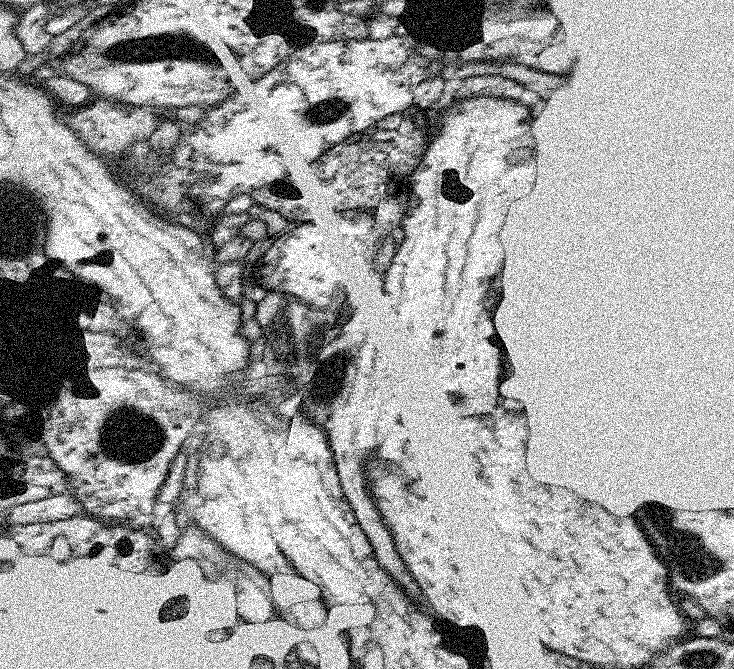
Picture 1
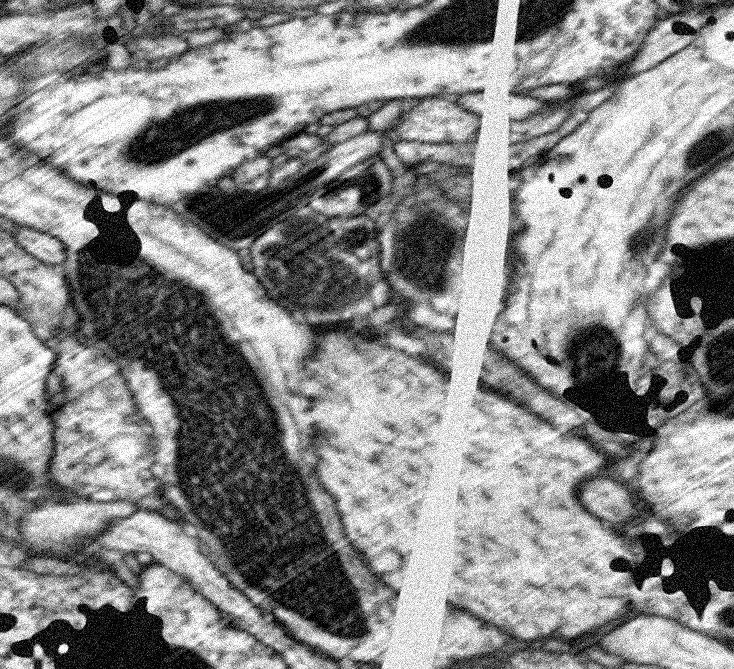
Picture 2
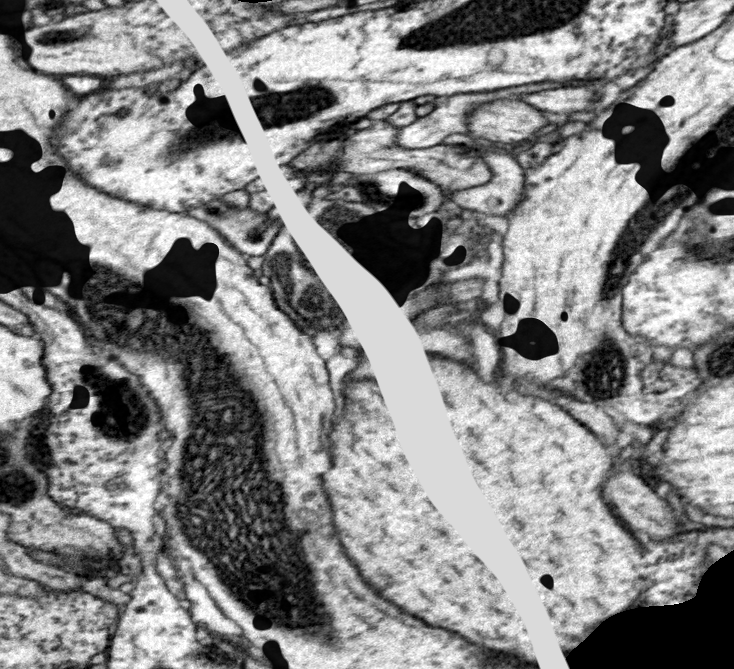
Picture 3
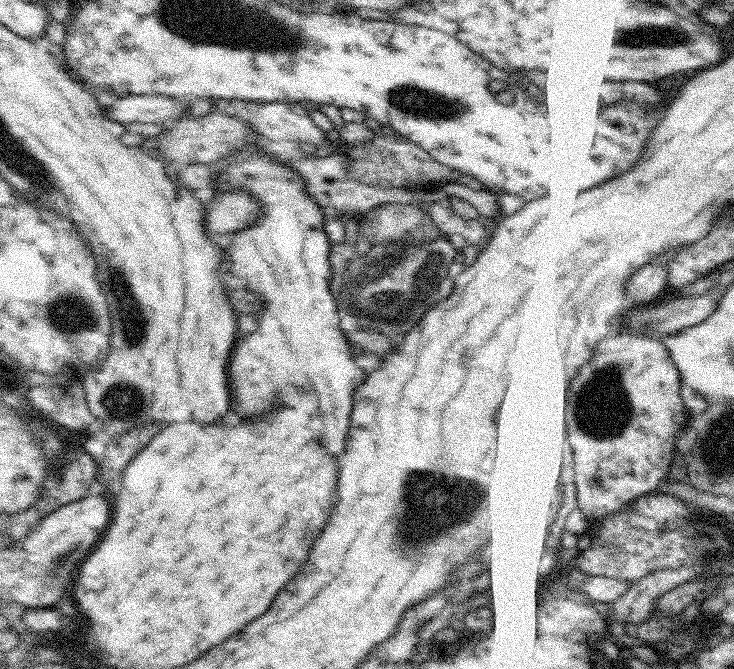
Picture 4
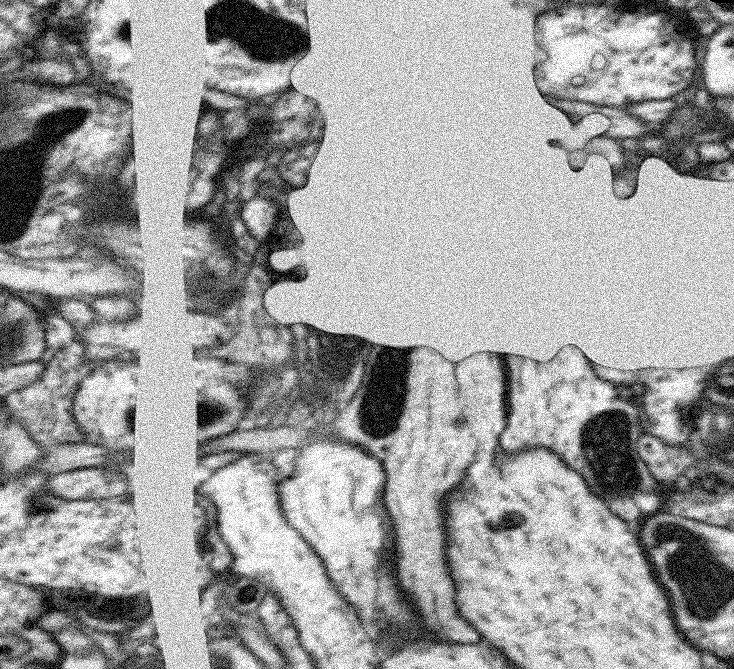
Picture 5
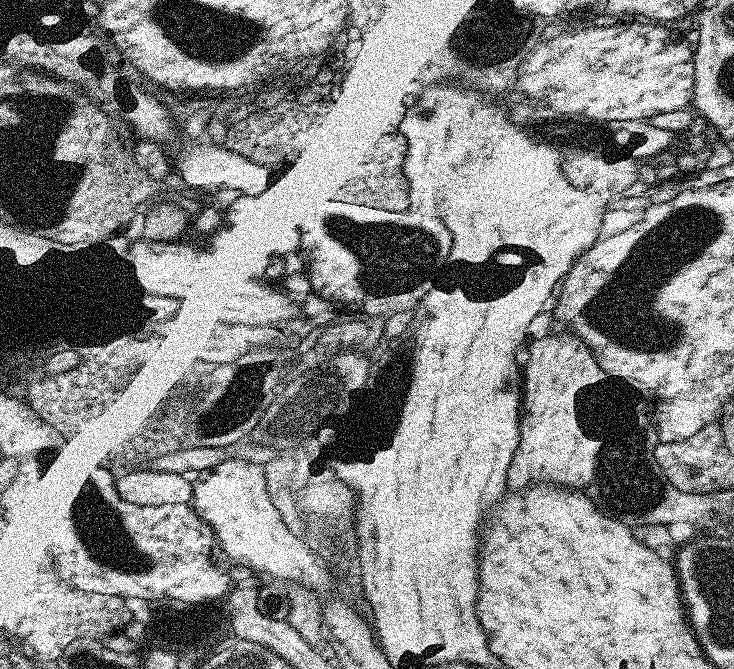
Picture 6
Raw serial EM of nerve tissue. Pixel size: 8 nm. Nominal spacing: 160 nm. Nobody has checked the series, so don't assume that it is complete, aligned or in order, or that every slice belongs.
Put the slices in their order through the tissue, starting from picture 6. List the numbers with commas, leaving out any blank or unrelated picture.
6, 5, 1, 4, 3, 2

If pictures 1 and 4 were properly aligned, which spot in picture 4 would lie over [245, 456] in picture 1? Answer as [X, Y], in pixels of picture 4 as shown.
[426, 426]

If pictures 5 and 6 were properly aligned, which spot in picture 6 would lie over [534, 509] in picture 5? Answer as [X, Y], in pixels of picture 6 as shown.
[545, 520]

